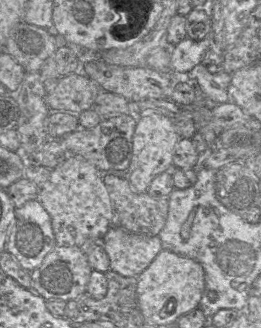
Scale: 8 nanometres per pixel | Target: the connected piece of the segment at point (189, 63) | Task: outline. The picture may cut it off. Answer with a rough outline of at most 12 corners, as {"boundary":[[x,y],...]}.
{"boundary":[[185,38],[171,55],[175,75],[189,75],[214,43]]}

